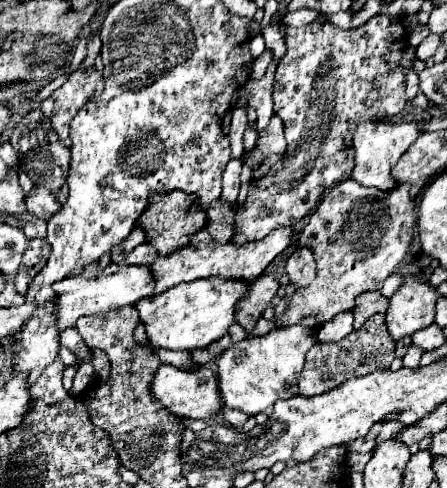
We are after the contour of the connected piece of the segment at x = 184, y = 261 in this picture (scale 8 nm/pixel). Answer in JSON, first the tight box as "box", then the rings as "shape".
{"box":[150,227,298,293],"shape":[[[290,227],[272,231],[268,237],[264,237],[264,241],[252,241],[252,243],[244,243],[244,245],[234,245],[232,241],[230,243],[216,243],[210,237],[210,233],[204,229],[204,231],[196,233],[186,247],[176,249],[174,253],[170,253],[166,257],[158,257],[156,263],[150,265],[152,271],[156,273],[156,289],[154,289],[154,293],[164,293],[166,289],[176,287],[178,283],[206,279],[206,277],[254,281],[256,277],[260,277],[264,273],[264,269],[280,253],[284,253],[290,247],[296,247],[296,243],[298,243],[298,239],[294,237],[294,229],[290,229]]]}

